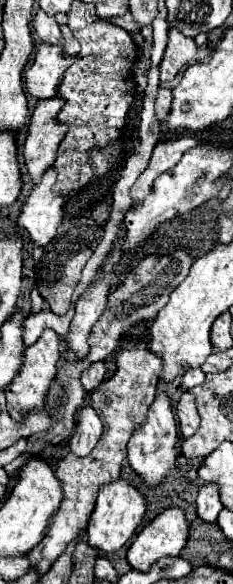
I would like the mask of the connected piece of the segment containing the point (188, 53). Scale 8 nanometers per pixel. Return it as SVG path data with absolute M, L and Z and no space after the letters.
M170 29L166 53L160 63L160 81L172 81L178 71L196 55L196 51L198 49L192 37L182 37L176 33L176 29Z

